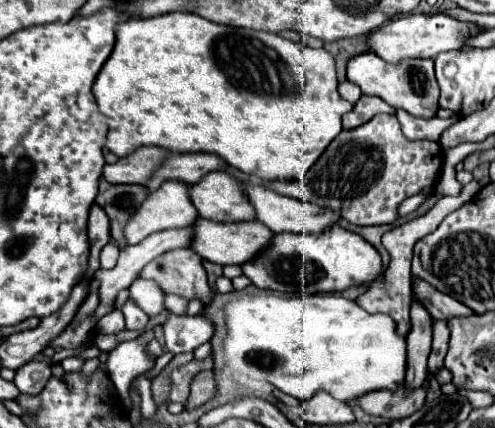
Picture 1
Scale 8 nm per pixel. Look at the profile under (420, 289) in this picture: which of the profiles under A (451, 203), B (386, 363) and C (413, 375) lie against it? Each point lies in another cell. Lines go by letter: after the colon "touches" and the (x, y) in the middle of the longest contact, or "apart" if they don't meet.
A: touches (410, 288)
B: apart
C: touches (423, 308)

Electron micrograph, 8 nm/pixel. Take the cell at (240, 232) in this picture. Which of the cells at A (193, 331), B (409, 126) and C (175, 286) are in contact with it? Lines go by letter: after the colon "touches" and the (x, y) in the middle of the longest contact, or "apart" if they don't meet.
A: apart
B: apart
C: touches (196, 253)

